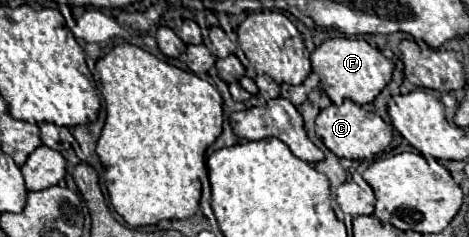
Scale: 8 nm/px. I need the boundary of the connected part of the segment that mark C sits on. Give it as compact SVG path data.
M344 99L342 105L330 105L320 111L316 117L316 135L334 155L344 159L372 159L392 141L392 129L380 119L380 115L364 111L350 99Z

